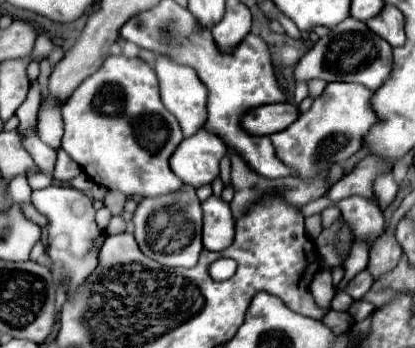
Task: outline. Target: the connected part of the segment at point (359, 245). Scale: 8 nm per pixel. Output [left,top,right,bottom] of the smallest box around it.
[339,241,369,292]

